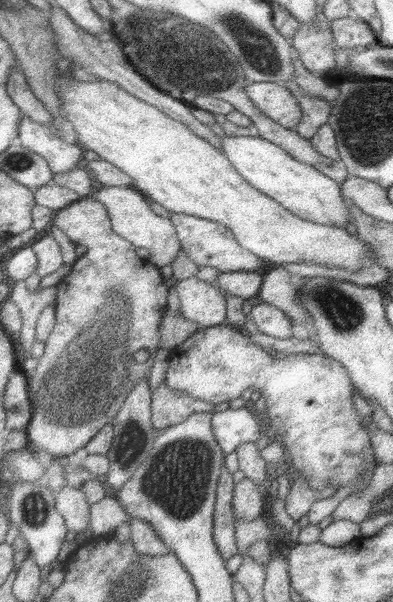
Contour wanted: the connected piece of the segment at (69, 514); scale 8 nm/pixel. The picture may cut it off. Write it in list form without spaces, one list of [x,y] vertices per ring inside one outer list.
[[[64,487],[62,491],[54,493],[56,497],[56,511],[64,517],[64,525],[68,531],[84,533],[90,527],[90,503],[80,489]]]

